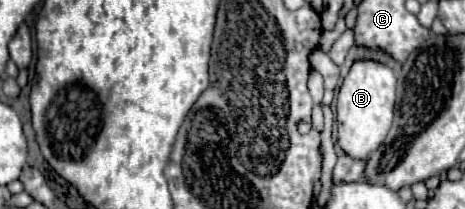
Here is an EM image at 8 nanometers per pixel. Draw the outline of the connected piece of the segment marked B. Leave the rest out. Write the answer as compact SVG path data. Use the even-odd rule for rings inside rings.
M365 59L355 61L343 79L337 95L337 125L339 125L339 145L343 151L355 159L369 157L389 133L393 121L397 79L391 67L381 61Z

